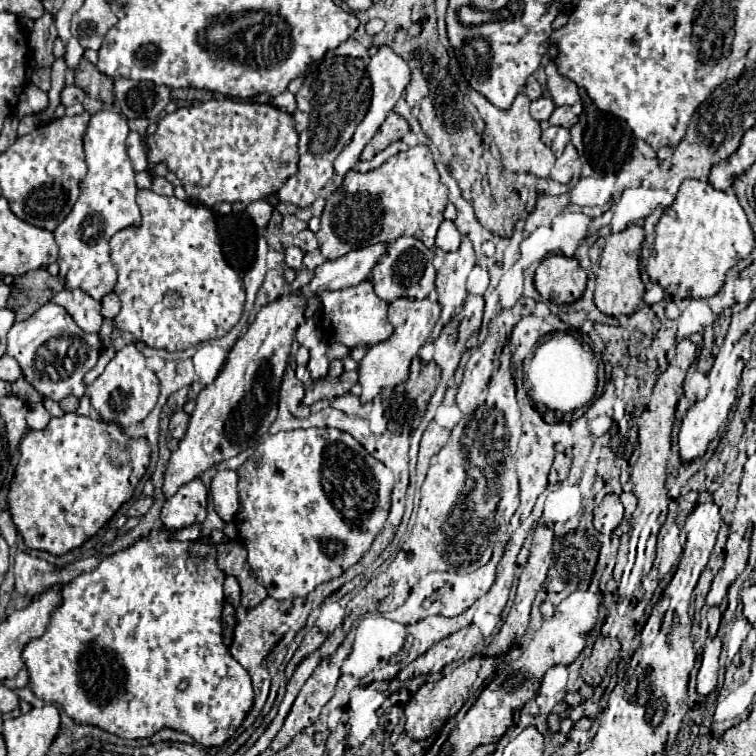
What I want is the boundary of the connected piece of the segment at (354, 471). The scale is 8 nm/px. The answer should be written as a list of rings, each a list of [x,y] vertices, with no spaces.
[[[299,428],[299,430],[291,430],[291,432],[271,434],[255,448],[253,456],[237,470],[237,474],[239,474],[239,504],[241,506],[239,506],[239,512],[233,522],[237,526],[239,538],[243,540],[245,548],[249,552],[249,566],[253,568],[257,582],[261,582],[261,586],[265,586],[269,596],[275,600],[307,596],[311,590],[315,590],[315,586],[341,576],[349,566],[357,564],[363,558],[363,554],[369,550],[369,546],[373,544],[375,536],[381,532],[381,528],[389,516],[389,508],[391,508],[393,472],[383,462],[373,458],[351,434],[341,432],[337,428],[307,428],[307,430]]]

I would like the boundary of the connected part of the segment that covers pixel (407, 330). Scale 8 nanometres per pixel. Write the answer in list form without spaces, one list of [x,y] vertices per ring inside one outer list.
[[[395,298],[393,302],[389,302],[389,322],[393,326],[393,334],[387,340],[371,346],[365,358],[359,362],[359,384],[363,388],[361,402],[371,402],[383,390],[383,386],[389,388],[407,380],[409,364],[417,356],[419,348],[431,336],[431,330],[437,324],[439,314],[441,314],[441,306],[433,298],[423,298],[423,300]]]

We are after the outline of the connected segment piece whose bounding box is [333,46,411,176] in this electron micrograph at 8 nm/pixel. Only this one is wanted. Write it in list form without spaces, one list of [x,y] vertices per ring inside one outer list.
[[[381,46],[381,48],[369,58],[367,72],[369,72],[369,78],[371,78],[371,84],[373,84],[373,100],[371,100],[371,106],[369,106],[367,116],[365,116],[363,122],[357,126],[357,130],[355,130],[351,142],[341,150],[341,154],[339,154],[339,156],[335,158],[335,162],[333,162],[333,170],[335,170],[335,174],[339,174],[339,176],[345,176],[349,170],[353,170],[355,162],[357,162],[359,156],[361,156],[361,150],[363,150],[365,144],[373,138],[373,134],[379,130],[379,126],[381,126],[381,122],[387,118],[387,114],[393,110],[395,102],[397,102],[399,96],[403,94],[405,86],[409,84],[409,76],[411,76],[407,62],[405,62],[401,56],[397,56],[389,46]]]

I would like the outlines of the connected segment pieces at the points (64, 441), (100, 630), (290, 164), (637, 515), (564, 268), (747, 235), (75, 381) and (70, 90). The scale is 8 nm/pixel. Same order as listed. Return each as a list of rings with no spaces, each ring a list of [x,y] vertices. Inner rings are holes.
[[[75,412],[51,418],[43,430],[27,430],[19,444],[19,464],[7,494],[11,520],[23,536],[25,546],[57,556],[79,548],[133,496],[149,466],[149,452],[151,448],[145,438],[129,438],[115,422],[105,422]]]
[[[165,528],[151,530],[147,536],[139,538],[129,548],[105,556],[95,570],[79,574],[77,578],[73,578],[73,582],[69,582],[61,588],[61,606],[57,606],[57,610],[53,610],[47,630],[43,632],[43,636],[31,640],[23,648],[21,658],[29,670],[29,684],[35,692],[35,696],[41,698],[43,702],[59,704],[65,710],[65,714],[69,714],[69,718],[73,718],[77,724],[91,724],[91,726],[97,726],[97,728],[111,732],[125,740],[149,738],[155,732],[159,732],[161,728],[173,728],[173,730],[189,734],[195,742],[199,742],[205,748],[215,748],[215,746],[225,744],[235,734],[235,730],[241,726],[245,716],[249,714],[249,710],[253,706],[253,698],[255,698],[253,684],[251,684],[247,670],[231,656],[231,652],[223,644],[223,636],[221,636],[221,630],[223,630],[221,628],[221,610],[223,610],[225,578],[227,578],[227,574],[217,568],[217,550],[209,538],[199,538],[195,542],[181,542],[181,540],[175,540],[173,532],[165,530]],[[181,682],[187,682],[185,690],[179,688]]]
[[[245,100],[195,101],[159,120],[157,132],[147,134],[149,164],[163,162],[181,180],[187,196],[207,208],[221,202],[243,202],[273,196],[285,180],[297,174],[297,142],[293,116],[271,104]]]
[[[681,340],[677,344],[675,358],[669,362],[669,368],[655,382],[647,410],[637,420],[641,446],[639,446],[639,460],[631,472],[633,492],[637,496],[637,510],[633,512],[631,518],[631,544],[635,544],[635,552],[649,552],[649,548],[653,548],[655,544],[661,524],[665,522],[665,514],[667,514],[665,470],[671,454],[671,428],[675,420],[675,406],[683,396],[683,378],[693,360],[695,360],[695,344],[691,340]]]
[[[563,254],[549,256],[535,272],[535,288],[543,300],[553,304],[569,304],[583,296],[587,274],[575,258]]]
[[[685,180],[681,184],[675,202],[663,212],[655,232],[655,254],[647,260],[645,272],[673,300],[715,296],[723,288],[727,270],[755,248],[753,228],[737,196],[719,192],[701,180]]]
[[[47,302],[25,322],[17,322],[7,334],[7,354],[15,358],[21,366],[23,378],[45,398],[55,402],[67,398],[69,394],[81,398],[85,394],[83,376],[95,368],[101,340],[97,334],[83,332],[69,312],[55,302]]]
[[[65,86],[63,92],[61,92],[61,104],[63,106],[71,106],[71,104],[77,104],[77,102],[83,102],[85,98],[85,92],[77,86]]]

